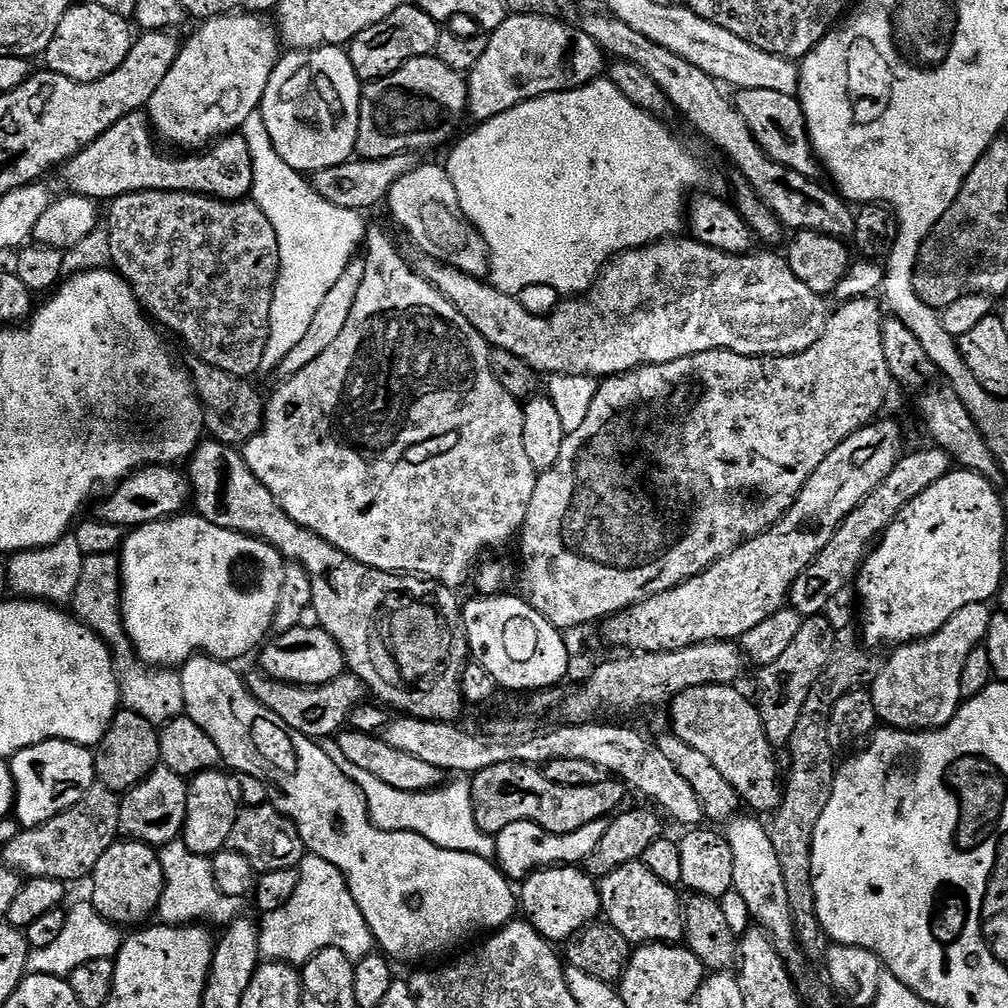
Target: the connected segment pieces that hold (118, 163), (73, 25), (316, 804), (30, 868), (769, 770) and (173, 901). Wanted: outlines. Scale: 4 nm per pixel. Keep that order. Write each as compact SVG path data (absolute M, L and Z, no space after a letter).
M143 111L132 112L122 118L102 138L86 146L77 156L73 156L63 165L64 180L71 191L78 196L89 196L97 202L111 202L131 192L197 192L203 196L215 196L218 200L246 200L251 197L254 186L254 166L250 158L250 146L246 146L243 134L222 136L211 146L197 151L195 154L176 154L171 156L158 143Z
M99 2L92 4L73 3L58 22L58 30L54 30L54 38L50 38L50 46L42 53L47 71L57 72L66 78L74 78L74 82L94 82L98 78L106 78L130 54L134 43L134 32L125 17L114 14L114 10L106 10Z
M191 656L179 669L184 712L198 722L210 738L214 738L221 761L229 764L227 767L233 773L253 775L265 784L272 807L295 822L305 849L313 856L321 856L340 871L383 955L396 962L428 960L458 947L475 932L488 934L503 928L517 915L517 893L492 860L439 848L413 832L391 832L373 824L364 792L344 773L343 767L339 763L336 765L331 754L319 748L313 737L298 734L298 730L286 726L274 710L266 710L266 706L250 694L245 677L239 676L232 668L235 667L231 663L217 660L214 656Z
M92 784L74 806L37 828L23 829L10 843L3 845L3 863L28 878L71 882L83 876L84 879L91 877L98 858L102 858L121 835L120 802L117 792L105 784Z
M707 684L694 686L682 694L673 696L671 731L687 746L706 754L714 766L722 772L730 786L736 788L741 801L748 804L753 813L771 813L782 799L782 776L776 765L774 745L768 741L759 707L752 704L731 684Z
M173 842L163 845L159 849L162 870L164 871L164 893L160 899L158 909L159 923L164 926L188 926L193 922L191 920L213 920L219 926L227 926L241 915L241 901L235 896L224 896L222 890L214 882L212 873L212 862L209 857L199 856L190 851L182 842Z

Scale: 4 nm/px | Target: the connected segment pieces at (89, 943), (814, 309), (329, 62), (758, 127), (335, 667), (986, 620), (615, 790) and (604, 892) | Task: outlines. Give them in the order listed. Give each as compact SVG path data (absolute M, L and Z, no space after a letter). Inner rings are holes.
M91 903L76 904L67 909L66 927L51 946L34 948L28 954L28 972L38 976L59 976L66 978L78 966L86 966L86 962L110 960L120 953L122 943L121 929L111 924L106 918L96 915Z
M665 238L657 240L655 244L648 244L645 248L631 248L629 252L621 252L620 255L613 256L601 268L599 276L593 280L592 286L587 292L583 293L579 298L568 298L560 302L564 304L558 305L549 316L535 316L534 313L527 312L519 304L521 301L517 297L508 296L505 292L500 292L492 287L491 283L470 274L462 274L462 270L450 268L447 264L438 262L429 256L421 255L419 257L420 261L415 261L414 267L424 279L432 283L433 288L438 289L455 306L458 314L462 314L462 318L466 318L466 322L470 322L470 326L474 330L478 330L478 334L484 336L492 348L510 350L510 354L518 354L518 358L522 358L522 362L526 362L540 374L607 378L609 376L621 376L624 372L632 372L642 364L665 364L666 362L674 362L678 358L693 356L699 352L709 352L715 348L726 348L729 352L737 352L743 356L793 356L799 352L810 350L810 346L814 346L814 342L818 342L818 338L824 333L824 327L830 315L830 308L824 305L827 304L825 297L814 294L814 290L810 290L810 286L806 286L803 282L798 282L798 278L794 278L787 259L780 257L779 260L778 257L771 256L768 252L758 253L759 251L755 254L732 256L729 252L714 250L700 240L680 239Z
M340 46L292 50L281 55L276 69L270 74L266 94L258 111L270 130L270 142L274 150L295 172L311 174L330 166L345 164L356 156L358 122L360 121L360 93L362 81L357 78L347 51Z
M742 89L735 93L734 105L738 114L753 132L758 146L774 162L790 170L796 170L810 180L819 181L822 176L822 165L812 151L808 137L808 127L804 124L804 111L799 99L790 94L778 94L777 91Z
M294 627L279 633L275 637L277 640L269 639L258 652L258 657L260 656L259 671L275 680L281 680L287 684L301 684L307 688L329 684L345 675L344 655L338 642L334 642L334 638L330 638L330 634L324 628L306 627Z
M987 603L983 604L971 604L970 606L962 606L962 610L958 610L958 614L954 614L954 618L950 618L950 622L946 622L946 626L942 626L942 630L938 630L932 636L927 636L924 640L914 640L910 644L901 644L895 649L896 652L887 657L884 662L884 669L878 678L871 684L870 691L874 702L874 709L877 710L879 719L883 721L885 725L894 728L906 728L909 730L927 730L929 728L943 728L944 725L951 722L956 716L956 711L960 709L962 699L959 692L959 683L962 677L962 668L966 663L966 658L969 657L970 652L975 648L981 647L985 643L985 636L987 634L988 627L990 626L991 618L993 616L993 609L988 609Z
M519 762L495 764L484 768L471 777L470 783L472 785L474 818L480 829L489 834L506 830L506 826L510 826L514 822L534 822L548 832L565 836L574 830L582 830L582 826L590 826L590 822L598 822L611 817L621 807L619 804L623 802L624 790L626 791L625 785L620 782L576 786L558 785L546 778L539 767Z
M643 862L627 864L610 874L606 874L599 881L600 911L603 919L612 924L623 938L626 938L632 946L641 944L675 944L679 945L684 940L684 909L681 897L676 897L677 889L673 885L662 882L650 874L650 870Z

